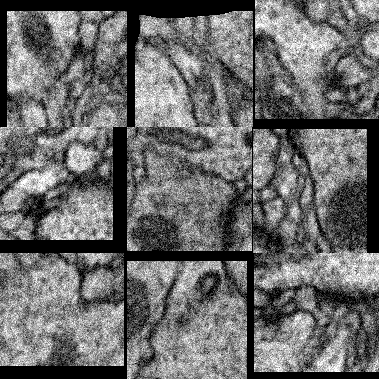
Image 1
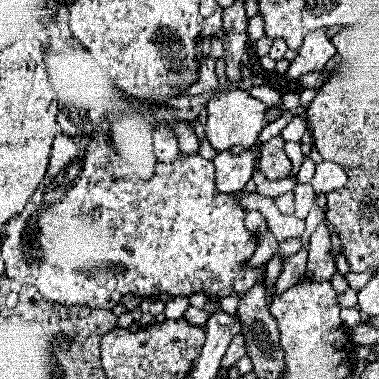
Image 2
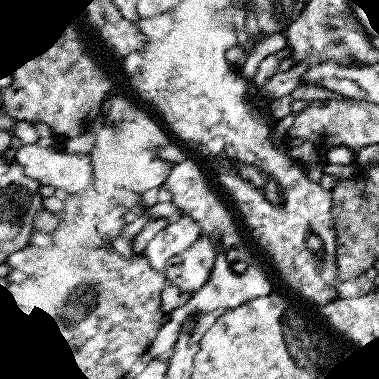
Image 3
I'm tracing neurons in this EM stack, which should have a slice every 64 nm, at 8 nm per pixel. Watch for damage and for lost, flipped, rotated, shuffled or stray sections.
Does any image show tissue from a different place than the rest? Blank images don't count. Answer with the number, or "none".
none

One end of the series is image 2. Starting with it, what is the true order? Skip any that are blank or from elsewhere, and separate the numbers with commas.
2, 1, 3

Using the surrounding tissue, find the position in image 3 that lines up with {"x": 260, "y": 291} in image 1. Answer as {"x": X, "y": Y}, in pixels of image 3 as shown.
{"x": 304, "y": 177}

